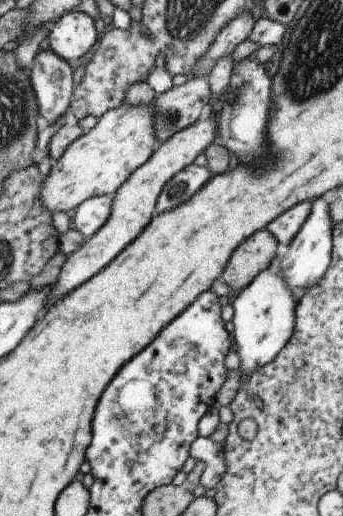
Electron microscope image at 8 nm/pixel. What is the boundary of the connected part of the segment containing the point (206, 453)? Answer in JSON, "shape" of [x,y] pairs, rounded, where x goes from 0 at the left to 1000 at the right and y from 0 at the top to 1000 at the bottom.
{"shape":[[[574,847],[554,864],[554,884],[603,899],[583,926],[601,948],[624,946],[659,913],[653,872],[656,860],[627,859],[609,847]]]}

